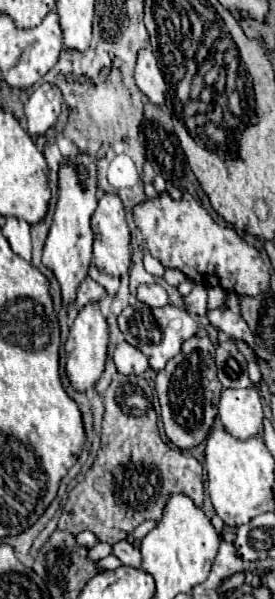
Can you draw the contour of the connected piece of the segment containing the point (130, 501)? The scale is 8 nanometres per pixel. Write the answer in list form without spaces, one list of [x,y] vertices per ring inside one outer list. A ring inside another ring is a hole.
[[[115,374],[113,382],[103,394],[105,404],[105,418],[101,430],[101,448],[93,466],[87,470],[85,480],[79,482],[71,492],[69,500],[63,508],[59,518],[59,528],[79,534],[79,532],[93,532],[101,542],[115,544],[133,534],[133,530],[145,520],[159,520],[163,516],[163,506],[167,506],[167,498],[171,494],[187,494],[195,506],[203,508],[205,488],[203,488],[203,468],[193,456],[185,456],[175,448],[169,448],[157,430],[157,414],[153,408],[153,390],[149,388],[143,376],[123,376]]]

